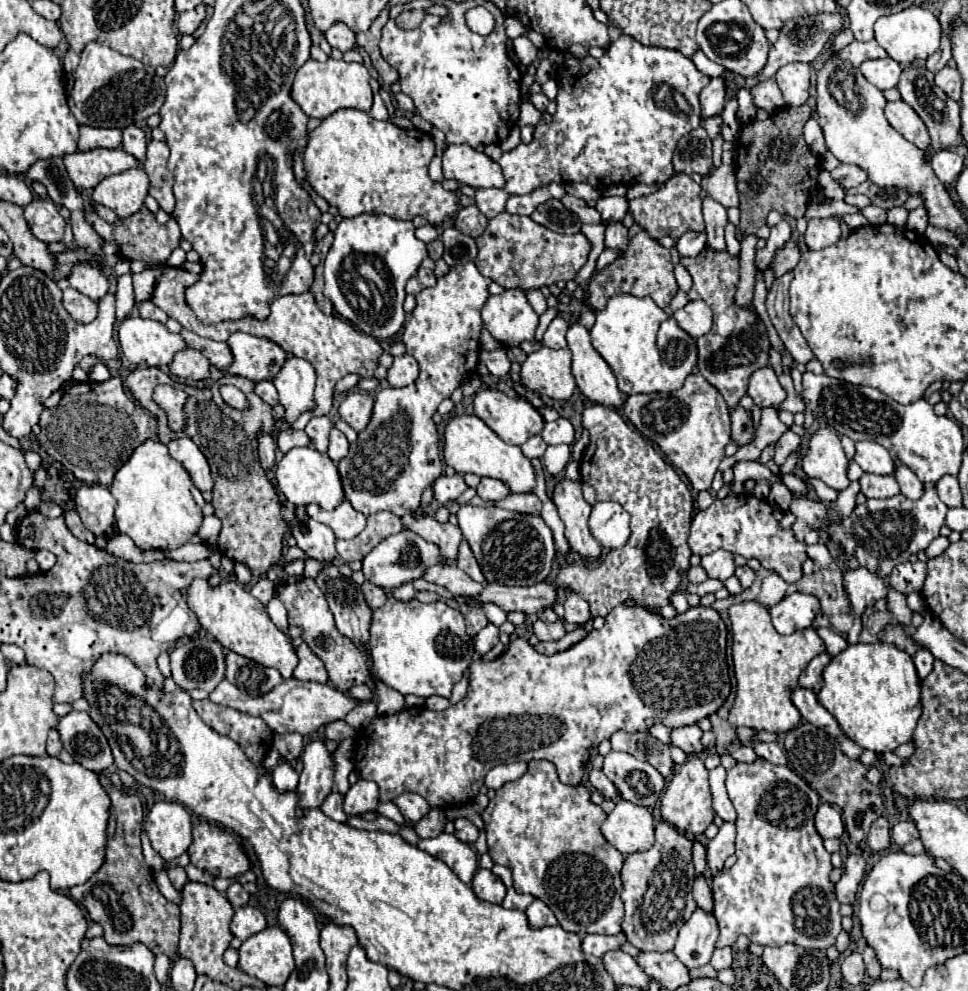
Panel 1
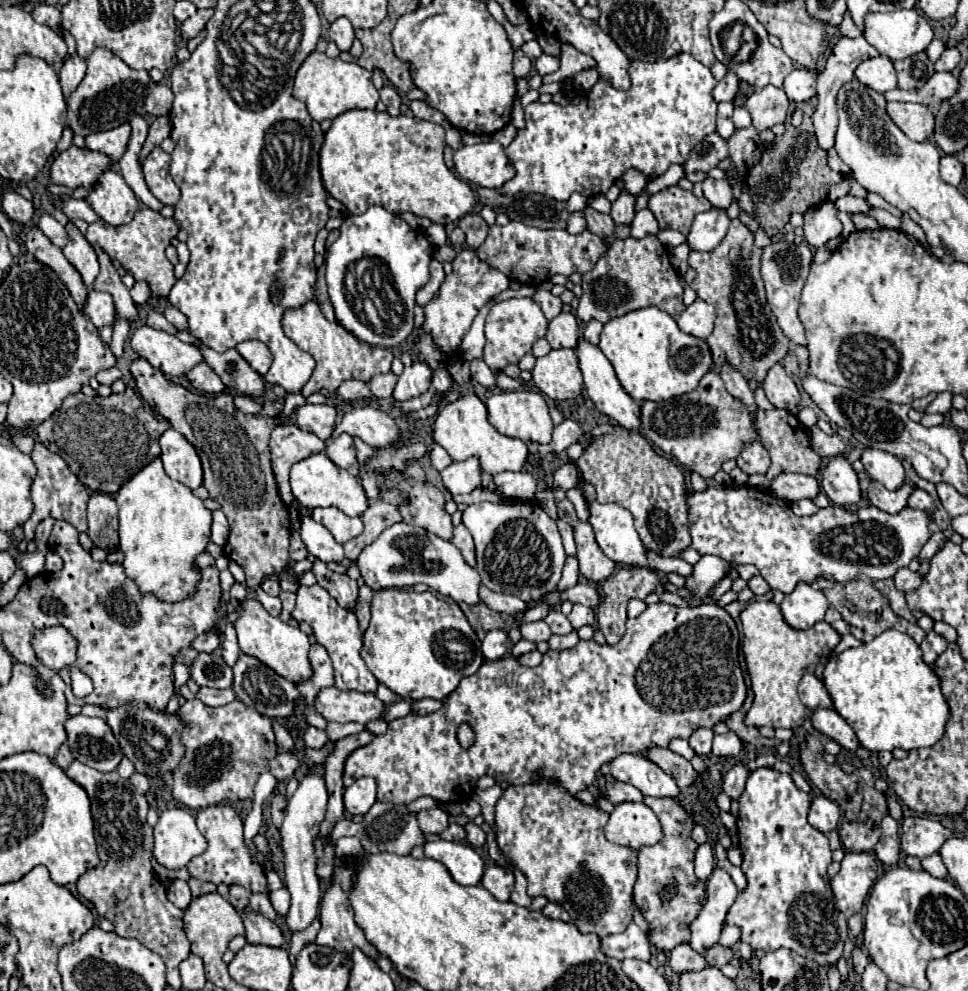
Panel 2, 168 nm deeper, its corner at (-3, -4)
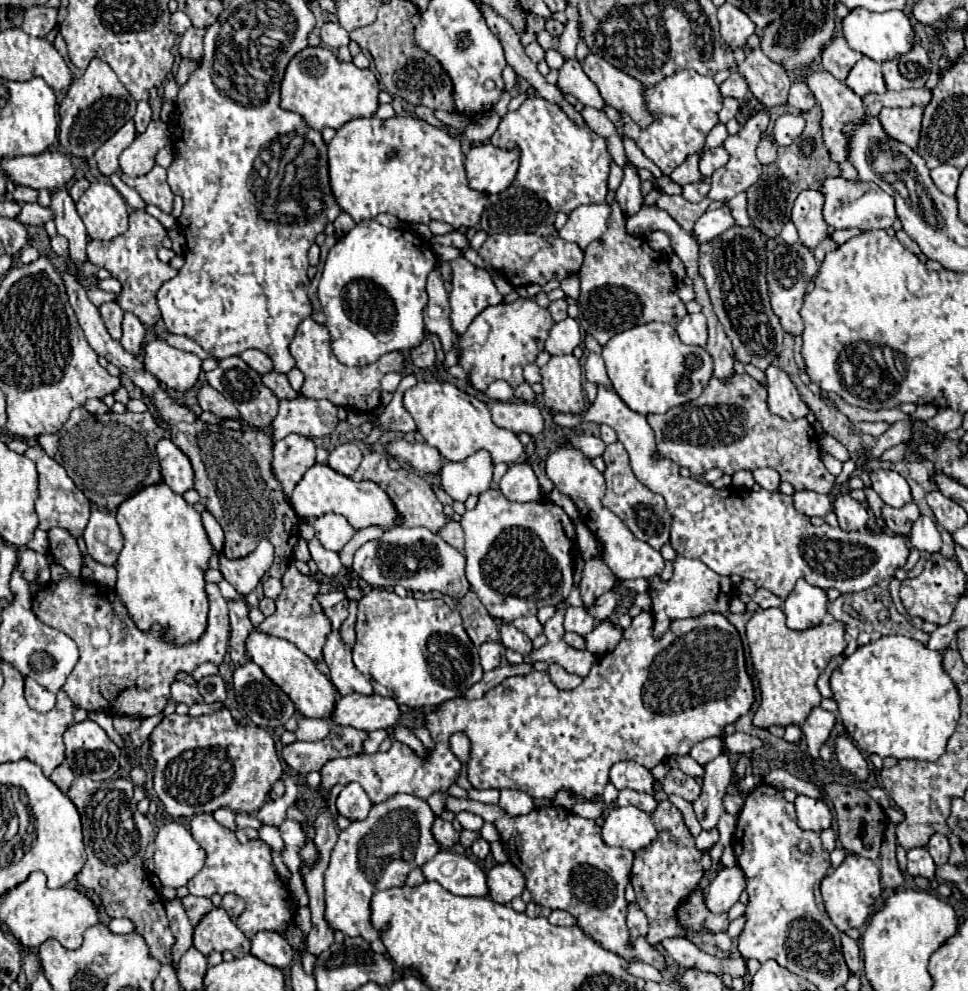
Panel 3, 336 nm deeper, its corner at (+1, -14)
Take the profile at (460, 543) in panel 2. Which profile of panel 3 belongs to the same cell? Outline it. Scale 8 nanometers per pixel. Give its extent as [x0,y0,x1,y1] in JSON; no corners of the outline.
[438,520,464,552]

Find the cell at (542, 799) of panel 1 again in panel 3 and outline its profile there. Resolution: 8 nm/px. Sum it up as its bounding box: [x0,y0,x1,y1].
[446,796,668,970]

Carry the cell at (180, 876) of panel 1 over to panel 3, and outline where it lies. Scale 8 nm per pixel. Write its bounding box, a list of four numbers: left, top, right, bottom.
[166,898,194,968]

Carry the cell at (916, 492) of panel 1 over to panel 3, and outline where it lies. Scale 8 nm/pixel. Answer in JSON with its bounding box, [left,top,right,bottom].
[910,516,942,554]

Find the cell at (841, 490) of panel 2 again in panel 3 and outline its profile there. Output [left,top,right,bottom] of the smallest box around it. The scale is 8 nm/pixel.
[834,494,868,532]

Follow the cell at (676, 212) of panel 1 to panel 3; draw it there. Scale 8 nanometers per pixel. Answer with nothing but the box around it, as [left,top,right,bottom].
[658,194,708,232]

